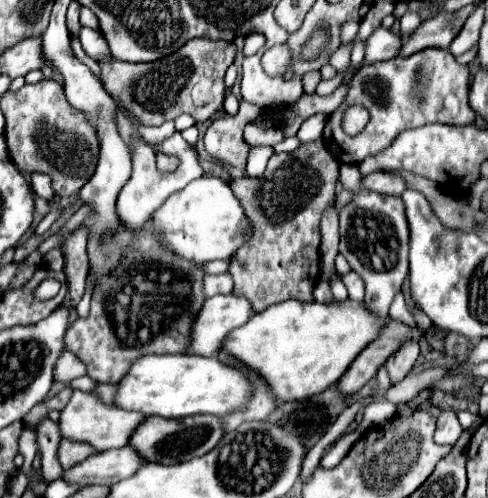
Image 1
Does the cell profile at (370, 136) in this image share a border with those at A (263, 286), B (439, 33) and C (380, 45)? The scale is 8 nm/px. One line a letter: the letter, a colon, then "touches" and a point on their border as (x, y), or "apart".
A: touches (330, 152)
B: touches (421, 50)
C: touches (380, 60)

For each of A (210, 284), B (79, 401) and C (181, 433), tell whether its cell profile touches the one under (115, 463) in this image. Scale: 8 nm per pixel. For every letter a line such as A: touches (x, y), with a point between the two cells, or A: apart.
A: apart
B: touches (112, 448)
C: touches (137, 453)

